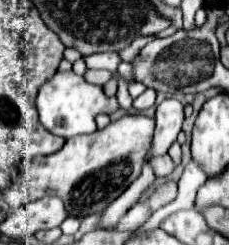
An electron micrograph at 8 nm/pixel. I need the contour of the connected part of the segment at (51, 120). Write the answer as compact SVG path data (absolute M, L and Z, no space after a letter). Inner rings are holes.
M57 71L51 79L29 79L26 92L37 93L37 111L39 119L49 133L59 135L59 137L75 137L83 133L93 133L95 127L95 117L99 113L115 113L119 109L119 103L115 97L107 97L99 85L87 83L83 77L75 75L73 71Z

